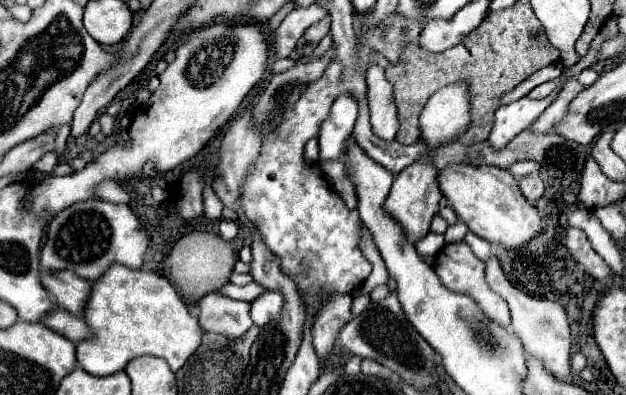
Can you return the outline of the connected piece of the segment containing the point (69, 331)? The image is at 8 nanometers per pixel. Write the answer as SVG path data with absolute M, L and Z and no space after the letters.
M55 309L55 311L51 311L51 313L43 319L43 323L45 323L49 329L57 331L59 335L67 337L67 339L73 341L73 343L83 341L85 337L91 337L89 327L85 325L85 321L83 321L81 317L77 317L77 315L73 315L73 313L67 313L65 309Z

